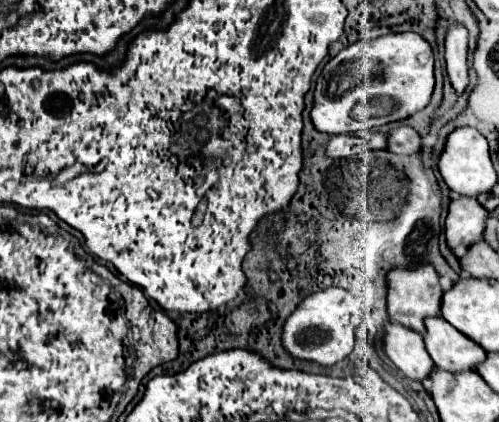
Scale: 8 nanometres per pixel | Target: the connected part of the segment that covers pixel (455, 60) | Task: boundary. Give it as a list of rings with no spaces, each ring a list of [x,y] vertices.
[[[460,22],[448,26],[444,50],[448,80],[454,86],[454,90],[462,94],[468,86],[468,30]]]

